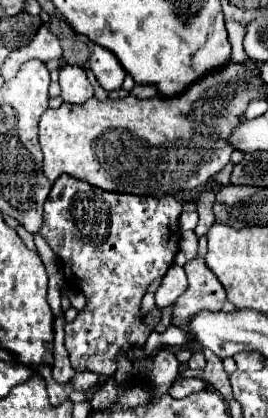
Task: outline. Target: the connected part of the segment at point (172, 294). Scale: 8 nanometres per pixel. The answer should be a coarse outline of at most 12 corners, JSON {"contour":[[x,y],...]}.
{"contour":[[172,265],[156,291],[156,305],[170,307],[186,291],[186,273]]}

